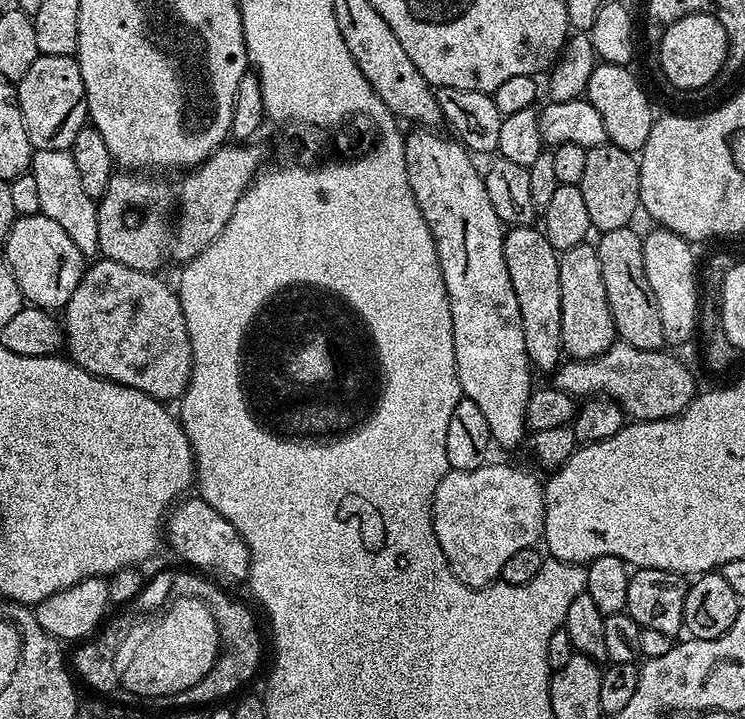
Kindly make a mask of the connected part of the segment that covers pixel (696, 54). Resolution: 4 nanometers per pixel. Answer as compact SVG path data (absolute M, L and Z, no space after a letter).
M699 12L682 18L682 22L667 25L658 37L660 43L660 68L664 76L676 88L692 92L704 88L717 75L723 73L728 57L728 39L722 22L715 14Z

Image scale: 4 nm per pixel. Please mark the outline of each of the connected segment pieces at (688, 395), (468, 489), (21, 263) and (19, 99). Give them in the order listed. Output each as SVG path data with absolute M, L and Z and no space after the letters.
M623 342L611 344L605 352L595 356L594 358L590 358L589 360L573 360L571 358L565 359L559 366L557 366L555 372L551 373L550 380L559 392L565 392L565 394L573 398L607 398L609 400L614 400L620 405L621 408L624 409L625 413L627 413L633 421L665 420L671 416L676 416L678 413L684 412L688 403L695 400L698 395L698 387L696 388L696 380L692 377L691 370L688 369L678 357L671 356L671 354L668 353L668 350L661 350L659 352L655 352L654 350L638 350L638 346L630 346L629 344L625 344Z
M489 462L478 470L449 470L432 499L432 525L446 554L448 571L464 583L465 588L486 588L499 577L502 566L517 550L535 548L544 534L544 490L541 481L512 464Z
M43 214L17 218L2 248L3 259L7 260L25 301L37 308L63 309L84 277L86 257L74 242L70 242L66 230L62 230L58 222L50 222L50 218Z
M42 56L15 85L16 103L26 126L26 134L35 151L69 151L78 138L78 130L89 123L86 86L82 82L82 70L75 56Z

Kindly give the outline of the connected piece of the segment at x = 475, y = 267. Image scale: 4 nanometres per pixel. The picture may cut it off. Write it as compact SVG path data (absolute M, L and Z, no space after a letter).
M412 130L404 138L404 153L406 154L406 174L410 178L410 190L414 190L414 198L418 202L418 210L422 210L422 218L426 218L426 226L430 226L430 234L436 243L438 250L438 262L442 270L442 278L446 282L446 294L450 302L452 311L452 329L454 330L454 358L456 359L456 369L460 379L460 391L467 399L472 400L482 410L486 417L486 426L490 426L490 434L497 445L504 448L516 448L526 437L526 402L530 394L534 391L532 376L534 369L528 363L526 354L526 342L524 341L524 331L522 330L522 314L518 310L518 298L514 294L514 286L510 282L510 270L506 270L506 258L504 257L504 233L505 225L501 224L498 214L494 214L494 206L490 206L490 197L486 195L486 186L481 169L476 169L473 157L467 148L459 140L451 135L443 136L440 130Z

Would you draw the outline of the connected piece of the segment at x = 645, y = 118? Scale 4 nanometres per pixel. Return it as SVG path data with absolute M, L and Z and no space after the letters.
M597 63L590 76L586 99L594 106L594 110L598 110L598 114L602 114L608 143L627 152L639 154L643 152L650 138L654 113L639 78L631 72L632 70L631 67L622 64Z

